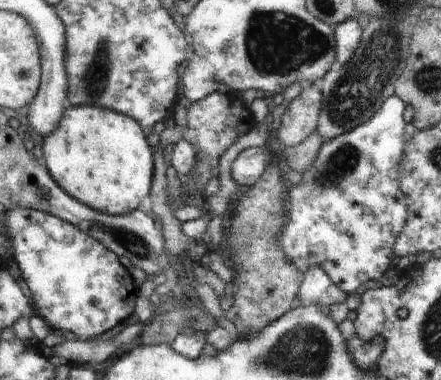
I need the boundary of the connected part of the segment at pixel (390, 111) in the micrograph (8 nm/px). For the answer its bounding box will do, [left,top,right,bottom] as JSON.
[280,94,409,292]

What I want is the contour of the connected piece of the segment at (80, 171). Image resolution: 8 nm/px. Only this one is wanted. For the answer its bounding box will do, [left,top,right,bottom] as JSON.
[42,105,156,216]

